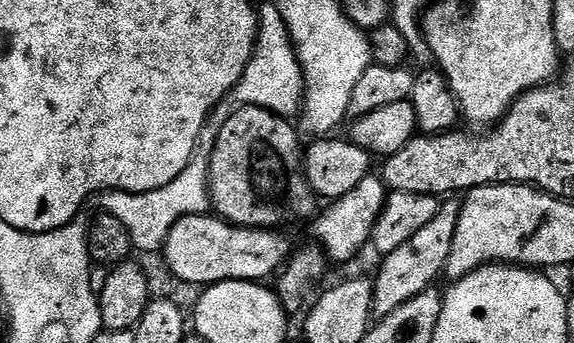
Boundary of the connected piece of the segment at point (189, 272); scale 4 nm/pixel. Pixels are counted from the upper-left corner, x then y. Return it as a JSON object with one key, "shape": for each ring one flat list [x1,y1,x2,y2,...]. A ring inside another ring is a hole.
{"shape":[[195,214,186,216,174,224,164,241,162,257,168,261,168,270,180,282,189,282,192,286,207,288,216,282,258,282,263,283,277,273,287,263,293,253,294,246,288,243,284,232,276,230,248,230,244,226,230,226,219,216]]}

